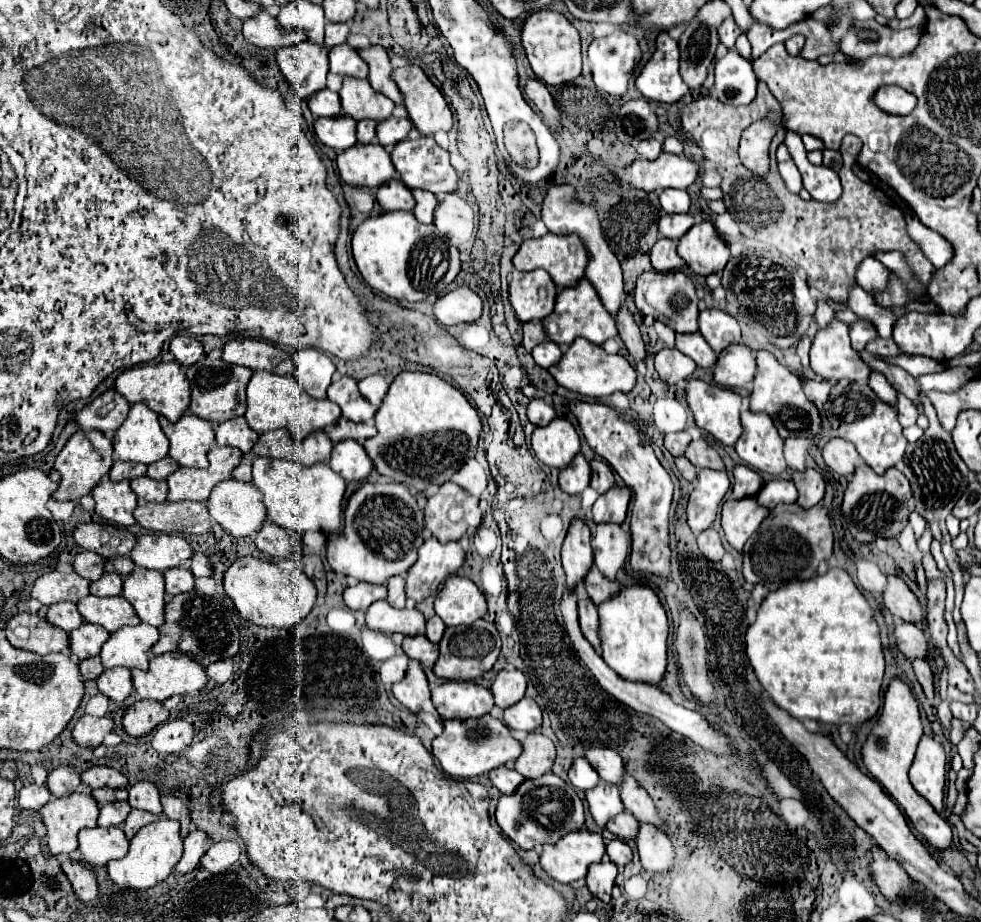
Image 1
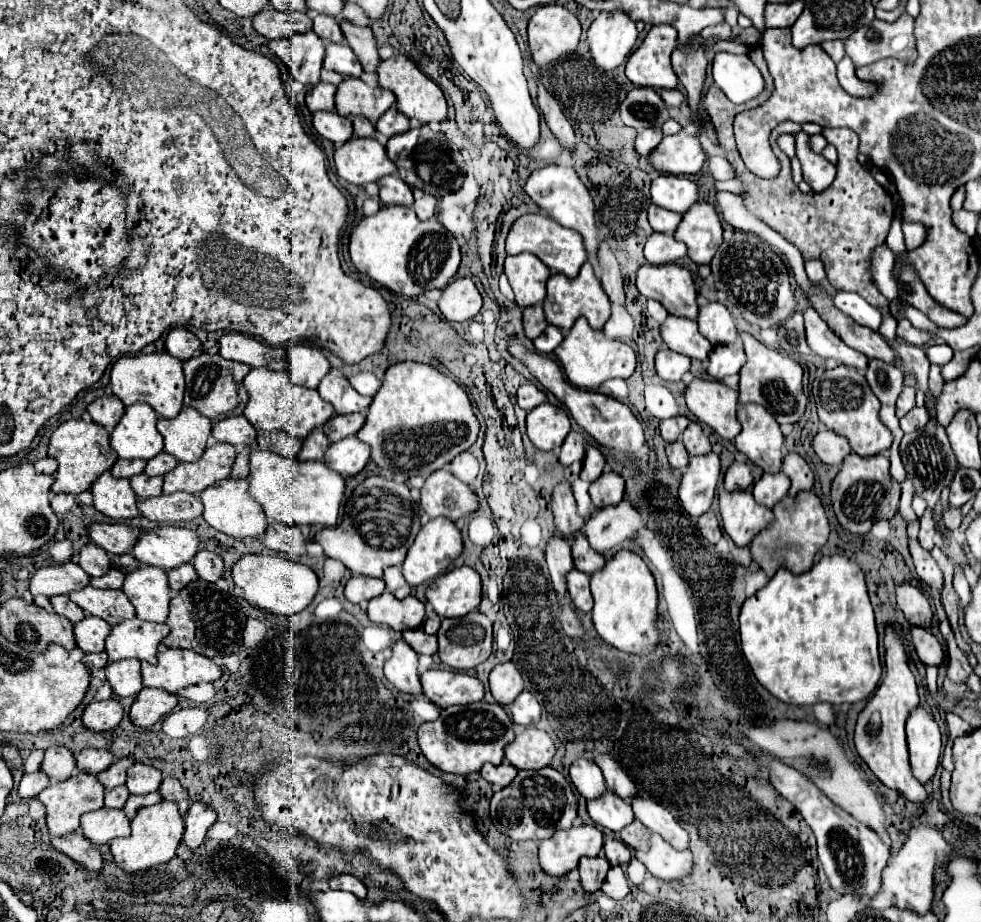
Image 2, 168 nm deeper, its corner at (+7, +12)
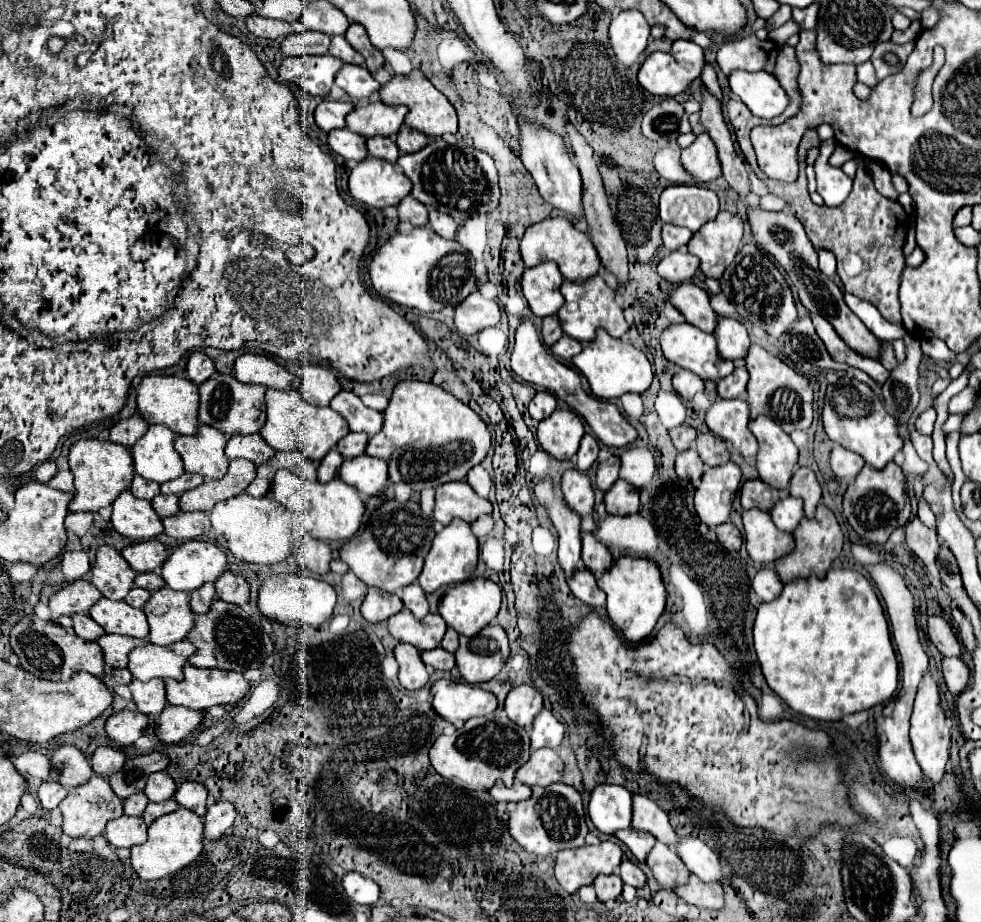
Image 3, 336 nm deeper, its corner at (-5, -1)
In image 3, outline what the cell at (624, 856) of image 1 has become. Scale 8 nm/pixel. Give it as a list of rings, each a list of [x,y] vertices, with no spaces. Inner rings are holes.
[[[622,861],[622,865],[620,865],[620,877],[622,877],[622,881],[626,885],[632,885],[634,889],[640,889],[640,887],[646,885],[646,875],[632,861]]]

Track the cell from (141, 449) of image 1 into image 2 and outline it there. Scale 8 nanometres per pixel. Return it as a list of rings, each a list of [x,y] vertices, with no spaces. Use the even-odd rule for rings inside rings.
[[[148,404],[126,408],[120,424],[110,434],[110,446],[120,458],[150,460],[164,450],[162,434],[156,430],[158,414]]]

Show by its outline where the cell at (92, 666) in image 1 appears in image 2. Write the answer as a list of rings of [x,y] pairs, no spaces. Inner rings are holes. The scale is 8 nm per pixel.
[[[96,652],[96,654],[84,654],[84,658],[82,658],[82,664],[86,666],[86,668],[104,668],[106,666],[106,662],[108,662],[108,656],[106,656],[106,652]]]

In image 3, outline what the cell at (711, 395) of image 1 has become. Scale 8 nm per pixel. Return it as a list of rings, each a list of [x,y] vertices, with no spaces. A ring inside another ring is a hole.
[[[718,399],[706,413],[706,425],[710,431],[730,441],[742,457],[756,457],[758,441],[748,429],[748,403],[742,399]]]

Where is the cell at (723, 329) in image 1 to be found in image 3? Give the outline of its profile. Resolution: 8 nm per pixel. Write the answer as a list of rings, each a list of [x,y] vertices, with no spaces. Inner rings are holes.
[[[720,317],[714,331],[718,341],[718,351],[724,359],[742,359],[750,347],[746,327],[730,317]]]

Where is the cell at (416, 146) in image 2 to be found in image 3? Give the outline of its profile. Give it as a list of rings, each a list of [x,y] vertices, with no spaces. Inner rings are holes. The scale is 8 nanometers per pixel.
[[[436,139],[430,141],[418,153],[402,155],[396,163],[402,167],[404,175],[414,183],[412,197],[422,201],[426,207],[452,215],[458,221],[468,219],[476,211],[490,213],[498,205],[498,171],[494,167],[494,159],[482,151],[476,151],[472,147],[452,147],[442,139]]]

